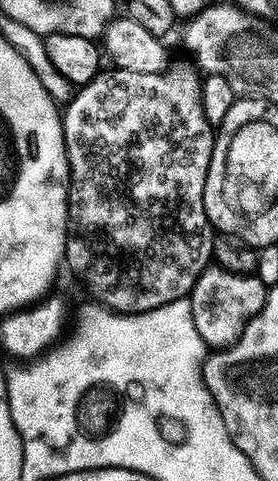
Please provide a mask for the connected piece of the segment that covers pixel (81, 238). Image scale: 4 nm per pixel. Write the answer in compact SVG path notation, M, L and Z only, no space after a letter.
M182 64L154 74L136 74L132 70L114 68L99 71L89 82L81 85L71 95L62 112L62 133L66 143L66 157L70 167L70 202L66 210L66 255L65 267L71 268L82 279L84 287L90 291L89 299L112 312L129 314L156 310L168 302L176 302L189 297L196 286L200 273L211 267L214 255L215 231L210 227L210 219L204 210L204 182L208 178L208 166L214 149L215 129L208 122L202 105L202 80L193 67Z

